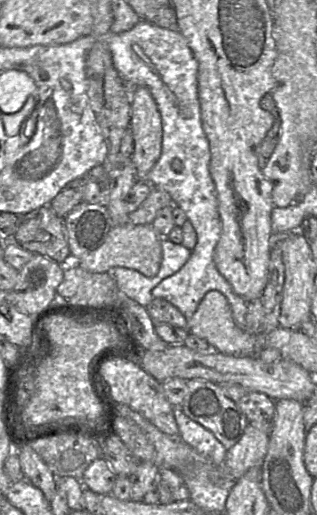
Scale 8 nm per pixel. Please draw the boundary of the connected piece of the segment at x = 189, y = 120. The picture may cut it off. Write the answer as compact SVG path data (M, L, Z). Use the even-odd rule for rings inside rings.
M140 21L131 30L101 37L112 54L113 65L130 87L146 87L151 92L162 120L161 155L145 180L151 186L168 192L173 205L181 208L191 221L197 243L186 264L163 279L153 290L153 298L163 298L190 319L209 291L219 291L228 300L234 322L247 331L247 302L236 294L231 284L218 271L214 250L221 236L221 220L214 182L210 174L211 151L201 119L198 96L198 63L180 31L171 31Z

